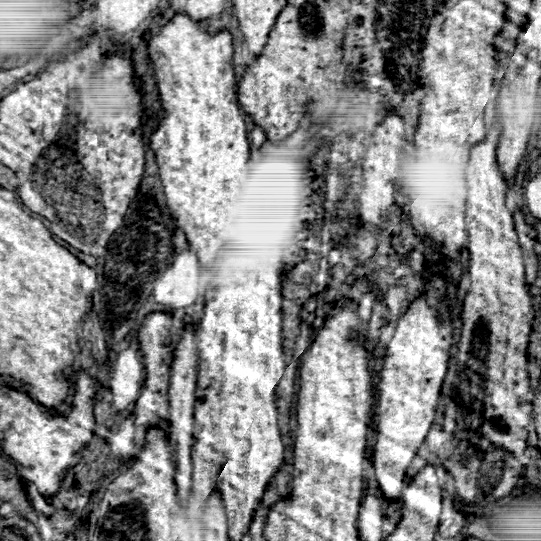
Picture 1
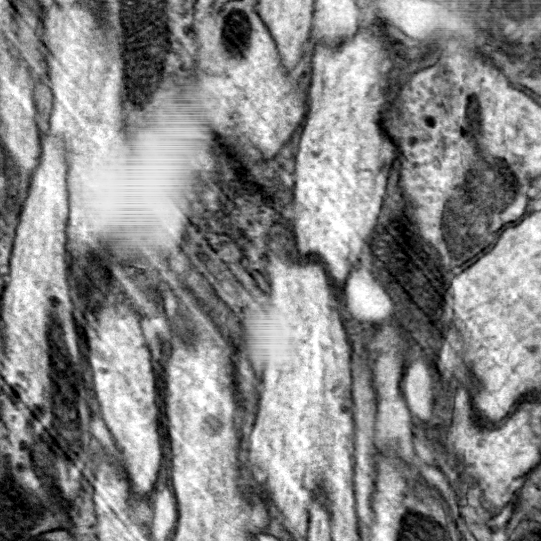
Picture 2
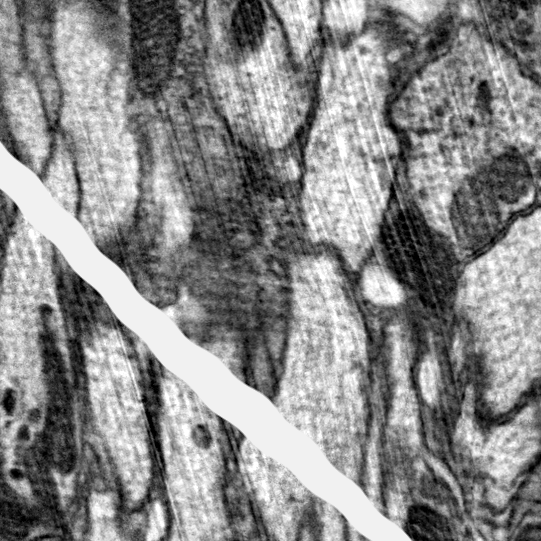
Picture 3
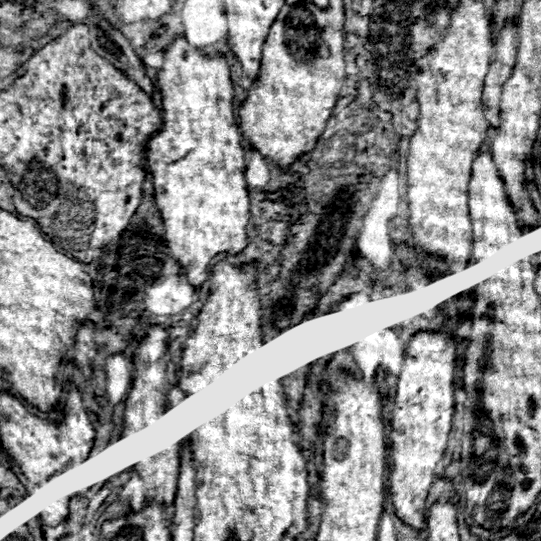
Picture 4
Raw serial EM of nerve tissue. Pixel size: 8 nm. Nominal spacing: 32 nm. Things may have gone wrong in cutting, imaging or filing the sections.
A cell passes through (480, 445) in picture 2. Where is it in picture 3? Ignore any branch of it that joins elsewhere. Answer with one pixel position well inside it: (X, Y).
(500, 456)

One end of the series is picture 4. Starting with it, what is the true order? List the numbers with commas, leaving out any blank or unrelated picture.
4, 3, 2, 1

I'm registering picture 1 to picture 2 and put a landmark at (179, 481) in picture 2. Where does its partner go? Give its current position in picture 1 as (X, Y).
(355, 491)

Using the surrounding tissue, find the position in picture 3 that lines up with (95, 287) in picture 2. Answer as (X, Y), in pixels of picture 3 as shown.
(86, 297)

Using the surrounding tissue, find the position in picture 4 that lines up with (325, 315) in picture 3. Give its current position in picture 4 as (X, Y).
(228, 324)

